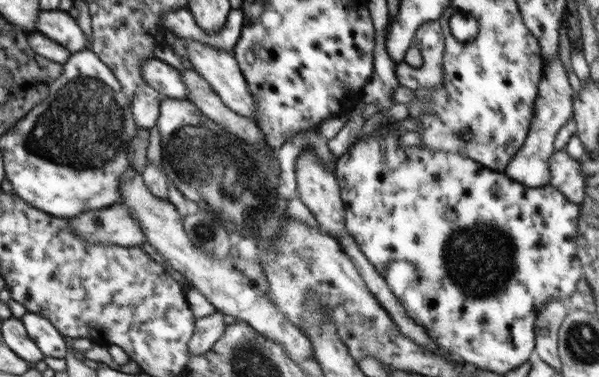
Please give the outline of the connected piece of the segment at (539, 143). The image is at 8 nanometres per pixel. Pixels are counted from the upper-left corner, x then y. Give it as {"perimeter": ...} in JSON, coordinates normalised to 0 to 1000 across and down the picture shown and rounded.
{"perimeter":[[[932,141],[915,175],[910,172],[907,204],[898,225],[898,249],[891,279],[893,300],[886,313],[878,371],[840,454],[846,469],[880,496],[891,499],[917,488],[918,454],[915,427],[920,408],[928,401],[925,374],[930,350],[957,308],[957,255],[960,247],[950,223],[943,186]]]}

